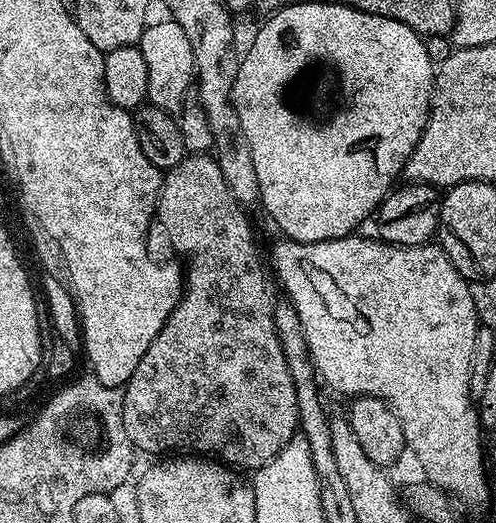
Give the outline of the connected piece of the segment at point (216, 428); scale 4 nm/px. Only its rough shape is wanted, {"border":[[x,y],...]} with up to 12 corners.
{"border":[[217,160],[165,170],[182,297],[120,393],[135,450],[264,467],[299,432]]}

